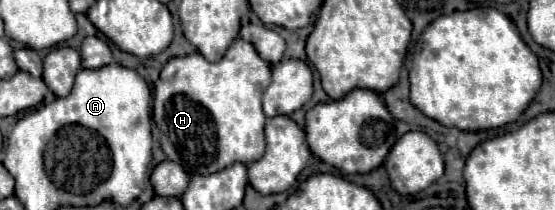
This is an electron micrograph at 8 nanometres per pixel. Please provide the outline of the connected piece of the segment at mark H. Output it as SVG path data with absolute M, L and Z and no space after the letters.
M237 38L227 54L219 62L207 62L199 52L183 56L183 58L171 58L163 70L159 80L155 82L153 90L153 122L159 128L161 134L161 148L167 154L171 162L177 162L187 170L187 174L213 174L219 172L235 162L255 162L263 156L265 150L265 114L261 108L261 96L263 90L271 84L271 64L267 64L255 48Z

